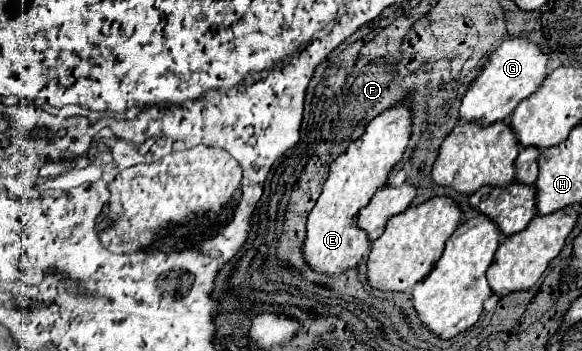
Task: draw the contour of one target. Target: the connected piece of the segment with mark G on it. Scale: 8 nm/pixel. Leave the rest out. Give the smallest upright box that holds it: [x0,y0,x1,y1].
[460,37,550,125]

